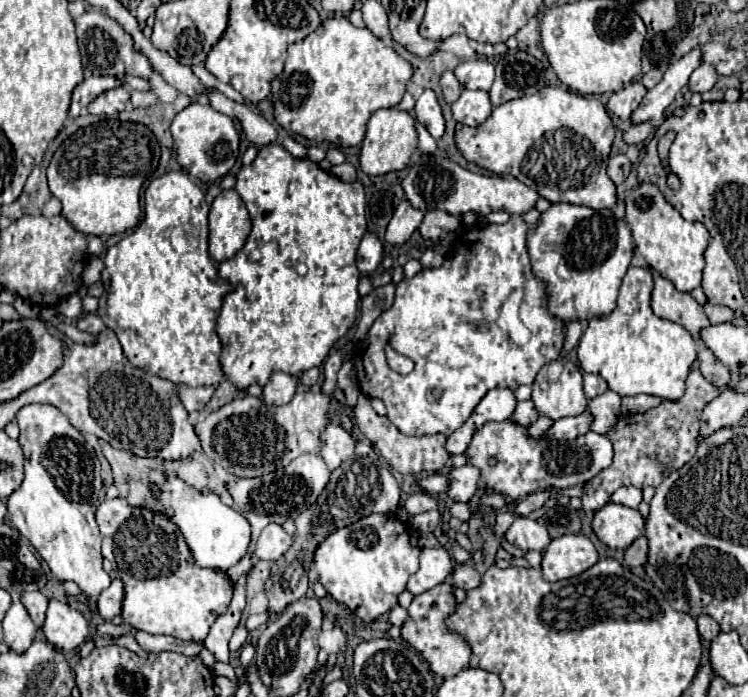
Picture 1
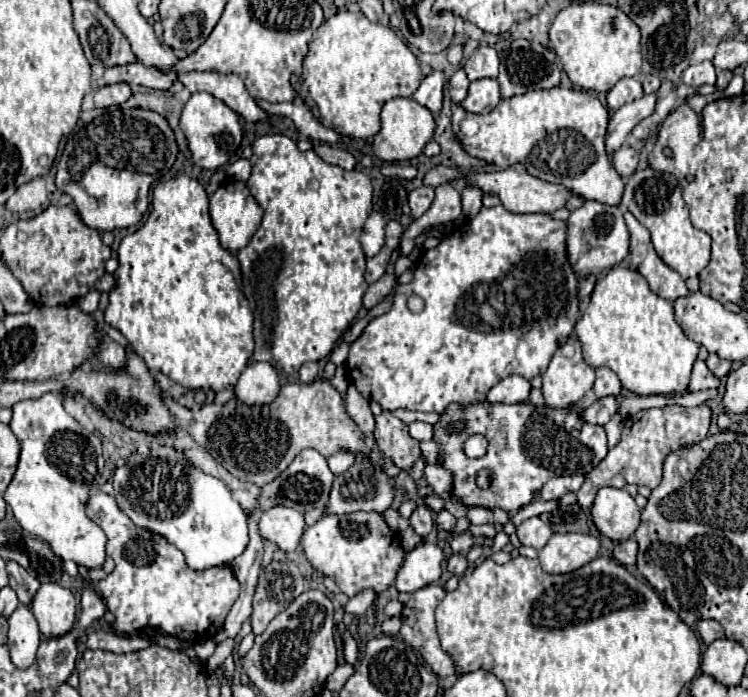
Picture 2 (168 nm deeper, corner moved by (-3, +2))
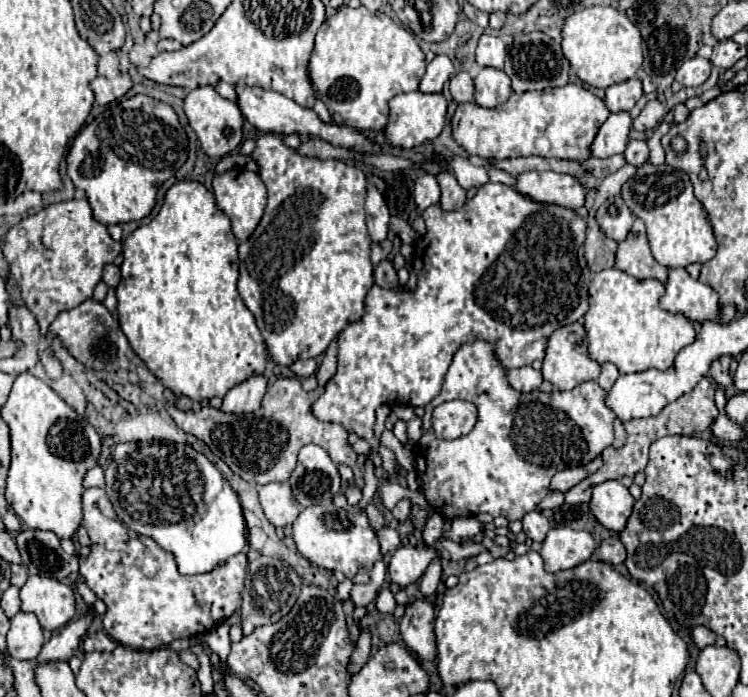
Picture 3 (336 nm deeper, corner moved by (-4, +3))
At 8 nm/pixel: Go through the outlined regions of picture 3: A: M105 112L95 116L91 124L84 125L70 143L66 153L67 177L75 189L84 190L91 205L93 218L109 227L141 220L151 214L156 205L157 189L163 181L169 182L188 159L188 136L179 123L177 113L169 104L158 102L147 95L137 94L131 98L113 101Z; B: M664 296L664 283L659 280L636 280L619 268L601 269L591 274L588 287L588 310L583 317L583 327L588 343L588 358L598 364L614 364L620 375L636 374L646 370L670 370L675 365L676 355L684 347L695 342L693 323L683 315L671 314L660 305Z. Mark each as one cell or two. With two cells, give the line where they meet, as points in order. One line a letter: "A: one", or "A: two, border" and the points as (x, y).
A: one
B: one

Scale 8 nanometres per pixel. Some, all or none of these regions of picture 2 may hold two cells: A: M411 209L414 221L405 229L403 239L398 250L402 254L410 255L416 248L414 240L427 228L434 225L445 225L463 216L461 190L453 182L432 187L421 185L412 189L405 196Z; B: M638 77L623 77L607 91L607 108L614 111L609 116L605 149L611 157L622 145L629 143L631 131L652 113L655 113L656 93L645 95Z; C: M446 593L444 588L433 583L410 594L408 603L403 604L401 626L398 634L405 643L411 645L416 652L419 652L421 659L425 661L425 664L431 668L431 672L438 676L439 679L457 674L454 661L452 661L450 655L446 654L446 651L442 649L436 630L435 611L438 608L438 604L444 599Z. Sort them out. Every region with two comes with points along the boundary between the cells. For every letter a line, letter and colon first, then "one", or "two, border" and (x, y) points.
A: two, border (435, 188), (433, 201), (429, 207), (414, 219)
B: two, border (644, 95), (622, 104), (614, 111)
C: one

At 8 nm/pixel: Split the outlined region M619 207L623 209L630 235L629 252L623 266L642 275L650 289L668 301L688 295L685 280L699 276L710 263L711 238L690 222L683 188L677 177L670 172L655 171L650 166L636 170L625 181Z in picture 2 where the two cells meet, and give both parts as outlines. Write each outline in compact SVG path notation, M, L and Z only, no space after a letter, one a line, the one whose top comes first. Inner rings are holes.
M647 166L632 173L625 181L619 207L629 211L651 233L652 245L670 269L685 280L697 277L711 259L711 238L705 231L696 229L690 222L688 206L683 199L683 188L675 175L655 171Z
M629 211L623 212L623 217L630 235L629 252L623 266L642 275L650 289L668 301L674 302L678 296L688 295L685 279L658 257L648 229Z

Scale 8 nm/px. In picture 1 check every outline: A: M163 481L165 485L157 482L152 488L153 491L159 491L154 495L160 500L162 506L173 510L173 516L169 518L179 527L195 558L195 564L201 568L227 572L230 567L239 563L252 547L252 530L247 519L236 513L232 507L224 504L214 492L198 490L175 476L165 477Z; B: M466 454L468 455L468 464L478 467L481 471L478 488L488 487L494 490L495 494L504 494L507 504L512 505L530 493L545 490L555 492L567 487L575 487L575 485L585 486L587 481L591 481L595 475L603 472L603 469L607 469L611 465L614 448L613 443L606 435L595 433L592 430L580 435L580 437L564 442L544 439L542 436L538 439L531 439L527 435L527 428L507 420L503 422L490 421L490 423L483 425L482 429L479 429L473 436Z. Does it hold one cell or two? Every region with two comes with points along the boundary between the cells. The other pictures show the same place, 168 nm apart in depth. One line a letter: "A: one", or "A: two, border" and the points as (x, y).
A: one
B: one

